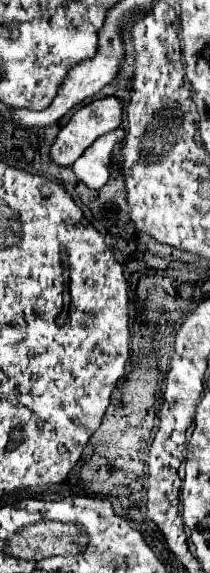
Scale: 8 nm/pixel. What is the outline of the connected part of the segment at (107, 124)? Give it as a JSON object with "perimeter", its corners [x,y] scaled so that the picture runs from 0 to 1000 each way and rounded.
{"perimeter":[[[500,169],[500,173],[462,173],[405,187],[386,187],[338,208],[329,215],[281,229],[262,250],[243,253],[243,264],[233,264],[233,277],[252,284],[281,284],[290,291],[338,291],[376,274],[386,267],[481,236],[557,225],[576,218],[576,176],[548,173],[548,169]]]}

